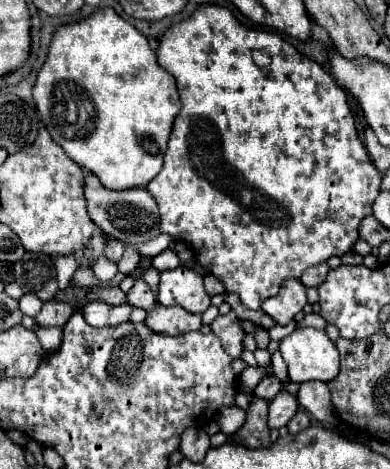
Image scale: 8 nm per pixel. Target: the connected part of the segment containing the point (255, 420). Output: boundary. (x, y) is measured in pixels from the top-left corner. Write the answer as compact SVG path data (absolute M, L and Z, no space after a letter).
M252 397L246 409L244 425L228 437L232 443L240 443L250 449L260 449L270 445L270 427L268 427L268 401Z

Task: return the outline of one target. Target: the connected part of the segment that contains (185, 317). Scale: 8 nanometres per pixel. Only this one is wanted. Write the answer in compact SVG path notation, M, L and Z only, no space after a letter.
M156 305L144 321L152 331L166 335L184 335L190 331L200 331L202 315L192 315L182 307L164 307Z

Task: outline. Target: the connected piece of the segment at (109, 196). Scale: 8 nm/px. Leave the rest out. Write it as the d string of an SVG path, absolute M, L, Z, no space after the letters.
M88 173L86 175L86 185L84 185L84 195L88 201L88 215L90 219L102 227L110 237L126 243L126 245L140 245L146 243L154 237L160 235L160 215L158 215L158 207L154 197L142 189L124 189L124 191L116 191L116 189L108 189L104 187L96 175Z

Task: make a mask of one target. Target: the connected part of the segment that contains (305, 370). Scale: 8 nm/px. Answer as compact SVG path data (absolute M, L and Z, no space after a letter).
M298 327L280 341L280 353L288 365L288 377L294 383L332 381L340 369L336 345L324 329Z

